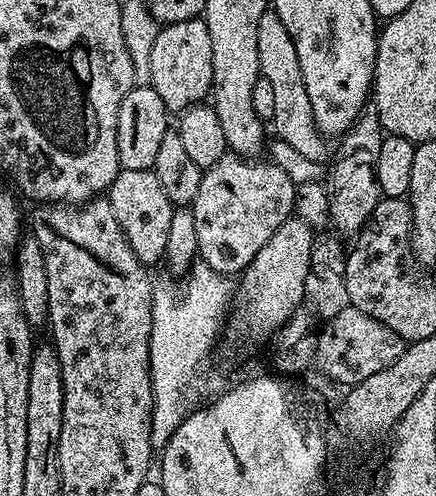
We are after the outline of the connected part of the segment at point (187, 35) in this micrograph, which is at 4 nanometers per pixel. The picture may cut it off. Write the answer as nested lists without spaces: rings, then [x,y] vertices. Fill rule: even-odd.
[[[203,17],[185,22],[167,23],[157,33],[154,48],[150,48],[150,76],[148,81],[163,100],[169,111],[183,112],[189,107],[203,103],[212,89],[212,61],[210,32]]]

